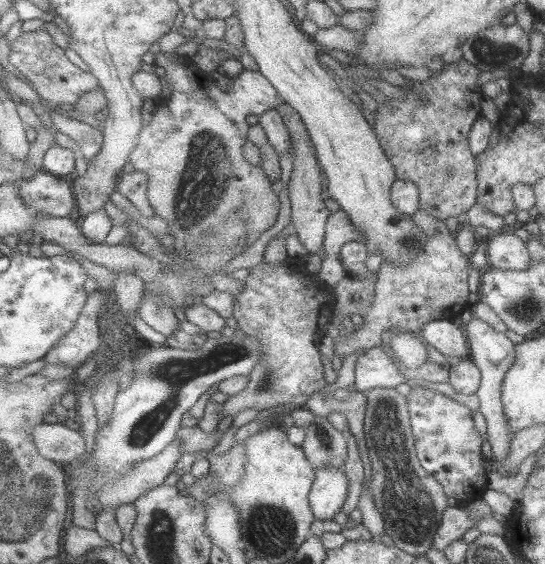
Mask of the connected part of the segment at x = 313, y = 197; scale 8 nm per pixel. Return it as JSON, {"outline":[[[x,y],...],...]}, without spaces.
{"outline":[[[290,103],[282,104],[276,108],[285,117],[286,126],[289,126],[292,133],[293,144],[295,145],[294,170],[290,181],[289,196],[292,204],[292,221],[297,229],[297,234],[301,242],[306,246],[311,254],[320,254],[325,248],[327,237],[327,224],[330,215],[324,201],[325,186],[327,179],[322,173],[323,165],[319,161],[319,156],[314,154],[313,139],[303,116]]]}

